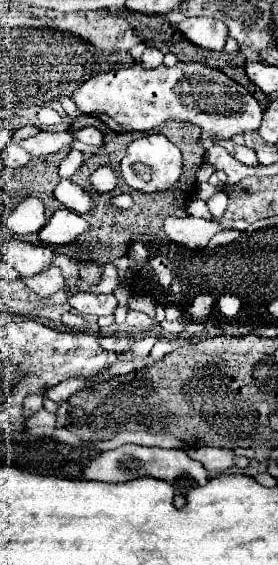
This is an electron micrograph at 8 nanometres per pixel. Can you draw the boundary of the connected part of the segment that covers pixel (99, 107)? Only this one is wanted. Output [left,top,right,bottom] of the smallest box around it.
[70,62,262,142]

